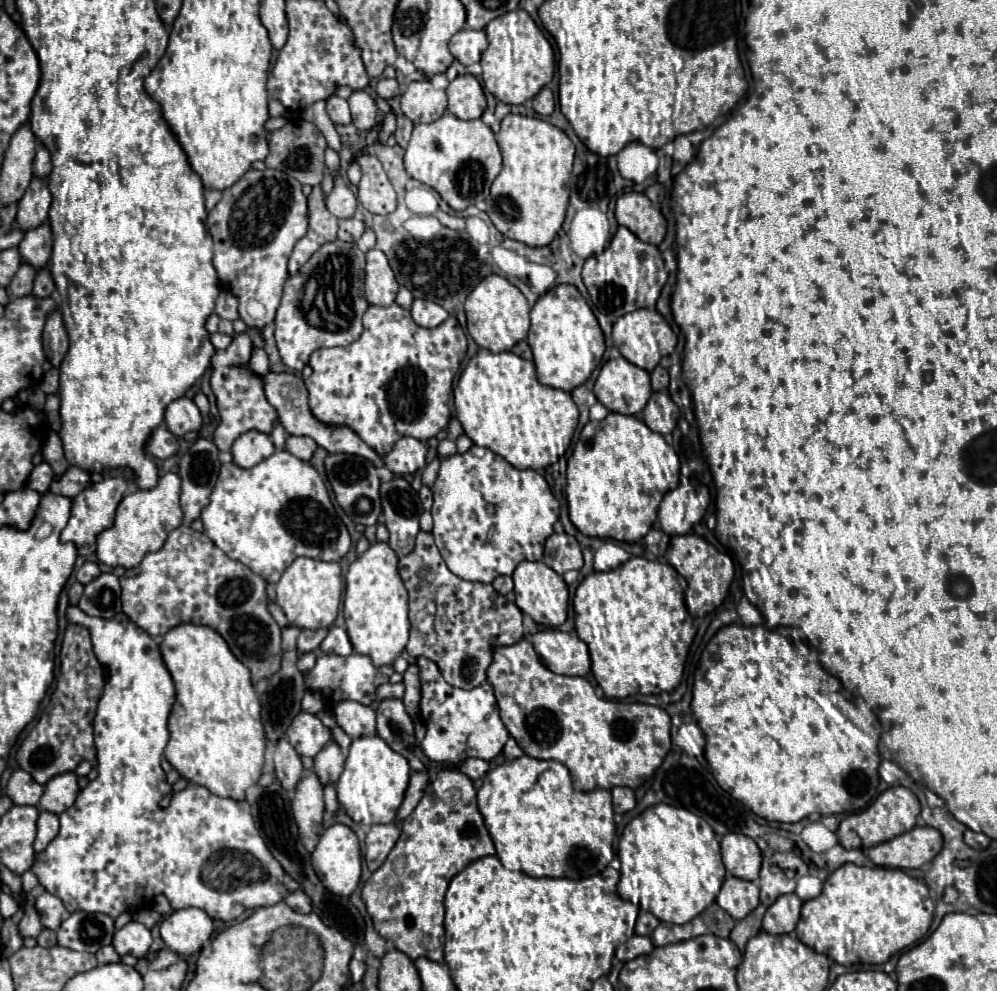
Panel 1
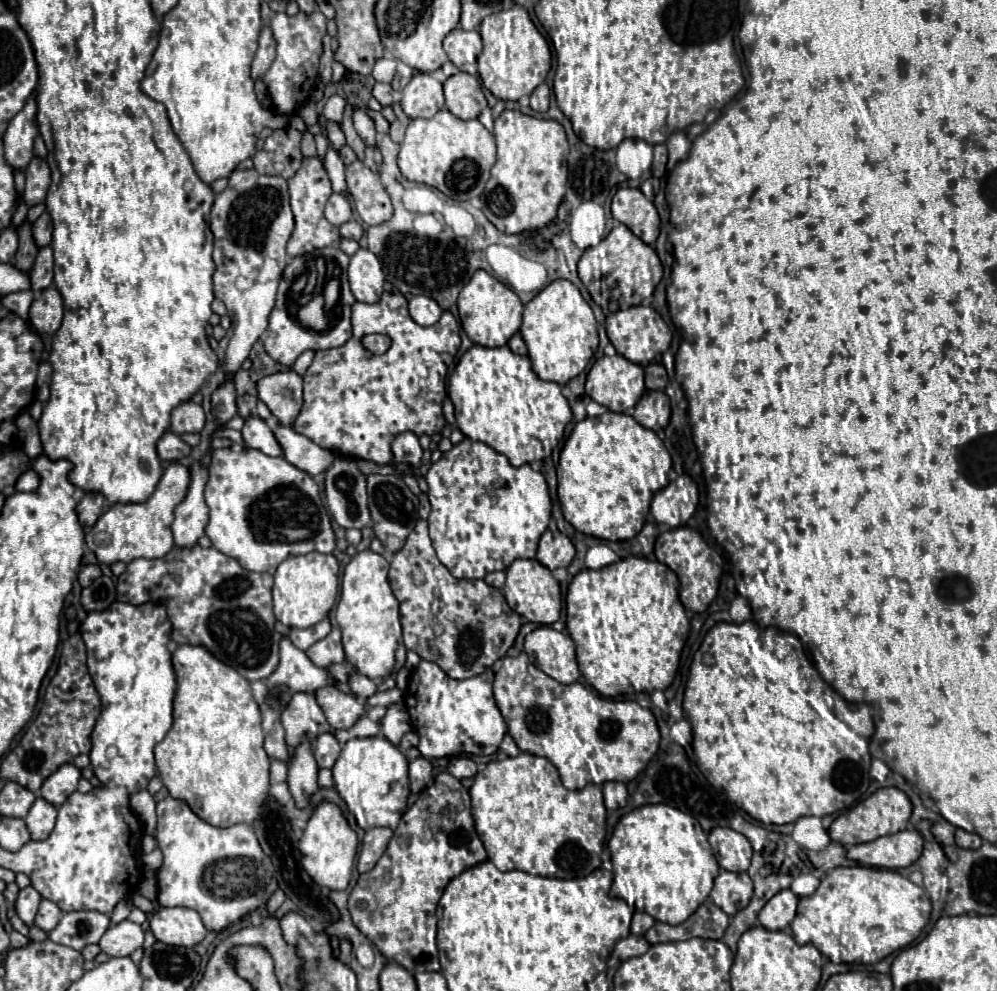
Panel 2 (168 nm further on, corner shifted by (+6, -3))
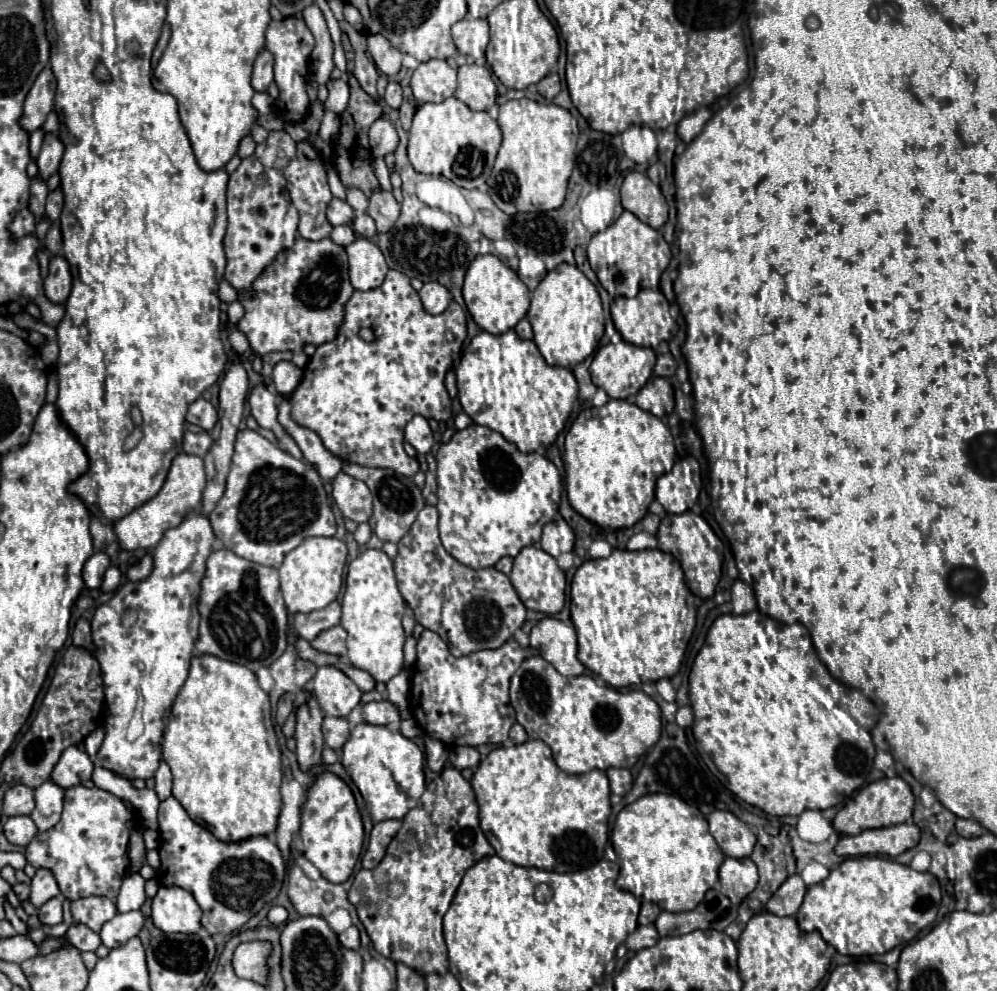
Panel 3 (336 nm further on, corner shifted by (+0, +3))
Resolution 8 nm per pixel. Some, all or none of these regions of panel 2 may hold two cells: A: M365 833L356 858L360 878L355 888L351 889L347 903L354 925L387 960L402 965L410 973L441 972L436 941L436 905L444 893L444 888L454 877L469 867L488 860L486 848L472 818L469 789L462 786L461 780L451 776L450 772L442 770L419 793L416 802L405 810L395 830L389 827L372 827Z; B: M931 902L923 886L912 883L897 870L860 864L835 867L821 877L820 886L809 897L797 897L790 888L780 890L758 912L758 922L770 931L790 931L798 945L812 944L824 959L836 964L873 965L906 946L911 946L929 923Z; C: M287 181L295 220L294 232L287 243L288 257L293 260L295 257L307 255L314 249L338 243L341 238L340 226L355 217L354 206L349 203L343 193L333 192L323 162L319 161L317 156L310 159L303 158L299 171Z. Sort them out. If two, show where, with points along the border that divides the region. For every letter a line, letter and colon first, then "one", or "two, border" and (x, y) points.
A: two, border (393, 830), (387, 846), (375, 864), (369, 871), (360, 874)
B: two, border (799, 898), (795, 916), (788, 925), (788, 929)
C: two, border (332, 191), (324, 207), (324, 216), (338, 228)

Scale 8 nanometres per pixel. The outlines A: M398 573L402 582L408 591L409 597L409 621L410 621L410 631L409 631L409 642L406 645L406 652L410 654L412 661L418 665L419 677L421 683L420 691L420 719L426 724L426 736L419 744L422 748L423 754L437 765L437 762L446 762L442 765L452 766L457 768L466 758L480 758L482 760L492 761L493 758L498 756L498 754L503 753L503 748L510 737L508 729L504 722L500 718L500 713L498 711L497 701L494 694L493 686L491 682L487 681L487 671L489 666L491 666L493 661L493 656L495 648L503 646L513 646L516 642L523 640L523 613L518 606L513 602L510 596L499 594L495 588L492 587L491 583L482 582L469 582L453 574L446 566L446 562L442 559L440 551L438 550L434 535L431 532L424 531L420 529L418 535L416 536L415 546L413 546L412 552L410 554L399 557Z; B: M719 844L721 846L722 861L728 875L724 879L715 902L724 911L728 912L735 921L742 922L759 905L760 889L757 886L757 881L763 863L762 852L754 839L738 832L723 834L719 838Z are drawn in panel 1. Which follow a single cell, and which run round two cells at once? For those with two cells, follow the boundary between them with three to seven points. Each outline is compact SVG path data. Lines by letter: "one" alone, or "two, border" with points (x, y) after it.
A: two, border (413, 661), (418, 656), (431, 659), (442, 676), (456, 687), (470, 689), (486, 681)
B: two, border (728, 874), (742, 878), (756, 881)

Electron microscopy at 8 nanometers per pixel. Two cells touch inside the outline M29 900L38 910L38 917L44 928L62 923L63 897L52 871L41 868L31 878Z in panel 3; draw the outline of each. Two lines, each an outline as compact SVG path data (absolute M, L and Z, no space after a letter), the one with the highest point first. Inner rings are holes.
M46 868L36 869L35 875L31 878L30 889L29 900L36 909L43 907L44 903L53 897L62 897L56 877Z
M53 897L44 903L43 907L38 908L38 917L44 928L52 927L62 923L63 919L63 897Z

